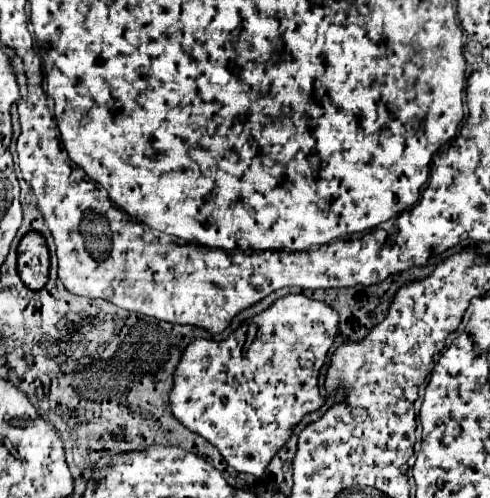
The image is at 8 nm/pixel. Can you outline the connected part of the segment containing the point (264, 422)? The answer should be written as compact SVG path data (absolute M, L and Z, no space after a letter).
M286 295L276 299L266 311L244 321L224 341L196 339L184 349L176 367L174 389L170 393L174 417L218 447L230 467L260 477L278 447L290 437L290 429L300 423L304 413L310 413L324 403L318 393L318 373L336 333L338 313L334 309L322 301L308 299L306 295Z

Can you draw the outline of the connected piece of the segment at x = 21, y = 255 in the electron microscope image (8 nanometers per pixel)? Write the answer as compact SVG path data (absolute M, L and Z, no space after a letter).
M36 231L26 233L18 245L18 275L22 283L34 291L42 289L48 281L48 267L46 239Z

